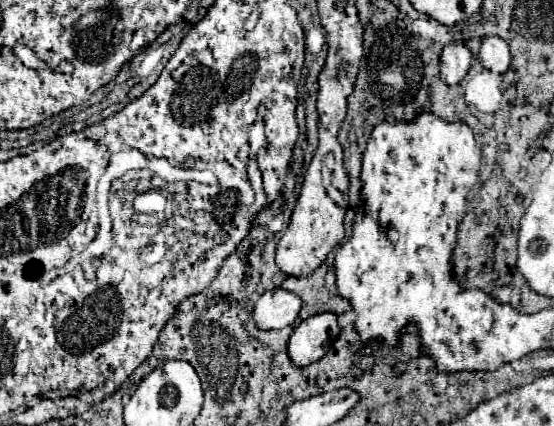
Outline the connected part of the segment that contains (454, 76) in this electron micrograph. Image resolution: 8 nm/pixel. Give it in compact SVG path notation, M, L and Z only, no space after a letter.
M450 41L440 55L440 77L448 85L456 85L464 79L472 63L472 53L464 43Z

